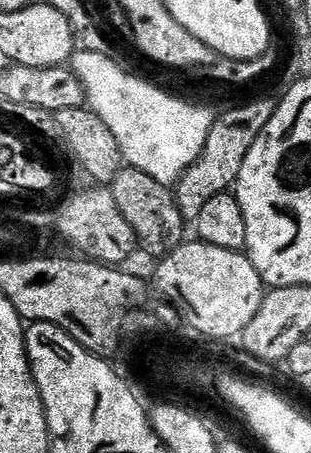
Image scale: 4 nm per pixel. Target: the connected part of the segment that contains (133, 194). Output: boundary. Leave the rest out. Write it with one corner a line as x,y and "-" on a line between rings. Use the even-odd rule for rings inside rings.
125,165
110,184
110,189
114,204
118,204
118,212
126,216
133,234
136,235
139,249
144,249
148,254
163,256
185,241
186,219
176,206
176,195
169,187
154,180
154,176
146,176
146,172

